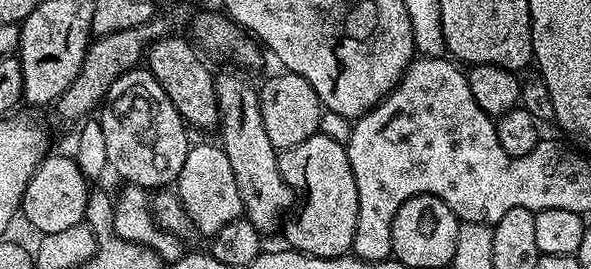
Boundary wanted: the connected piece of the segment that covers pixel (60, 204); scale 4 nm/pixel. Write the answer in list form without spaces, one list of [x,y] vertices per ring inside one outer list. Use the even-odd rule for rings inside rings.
[[[46,154],[42,159],[27,181],[27,189],[21,198],[20,214],[23,219],[25,215],[26,221],[41,235],[63,233],[63,229],[71,229],[83,222],[91,190],[76,158],[53,154]]]

